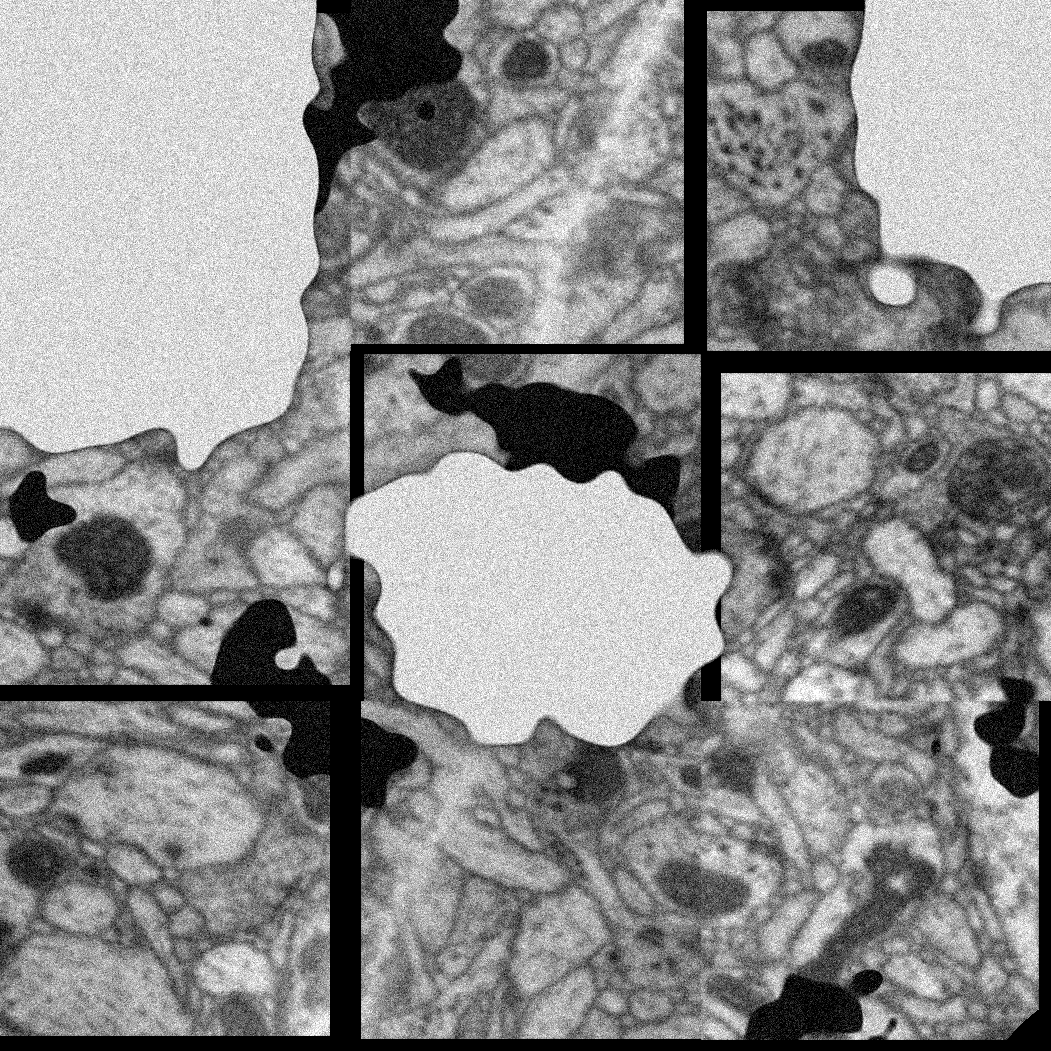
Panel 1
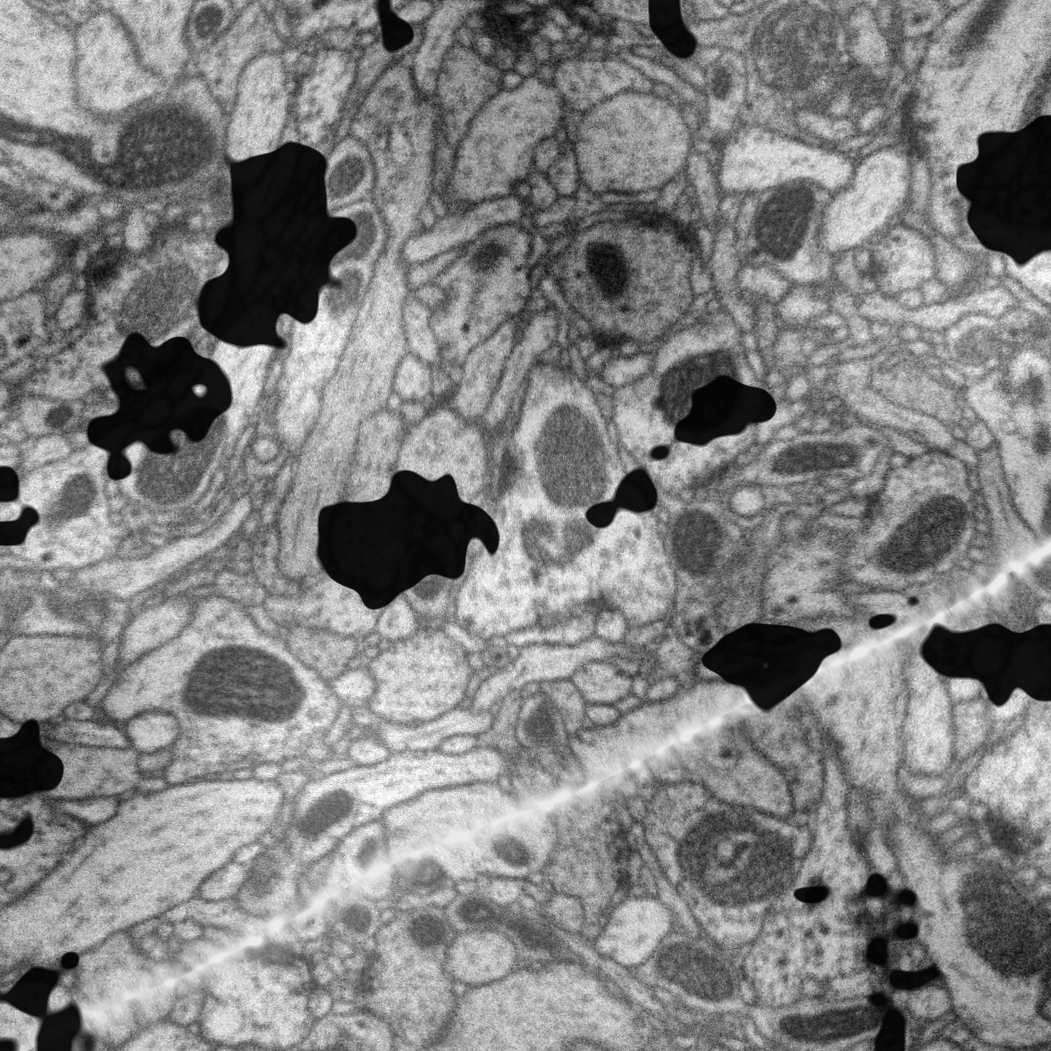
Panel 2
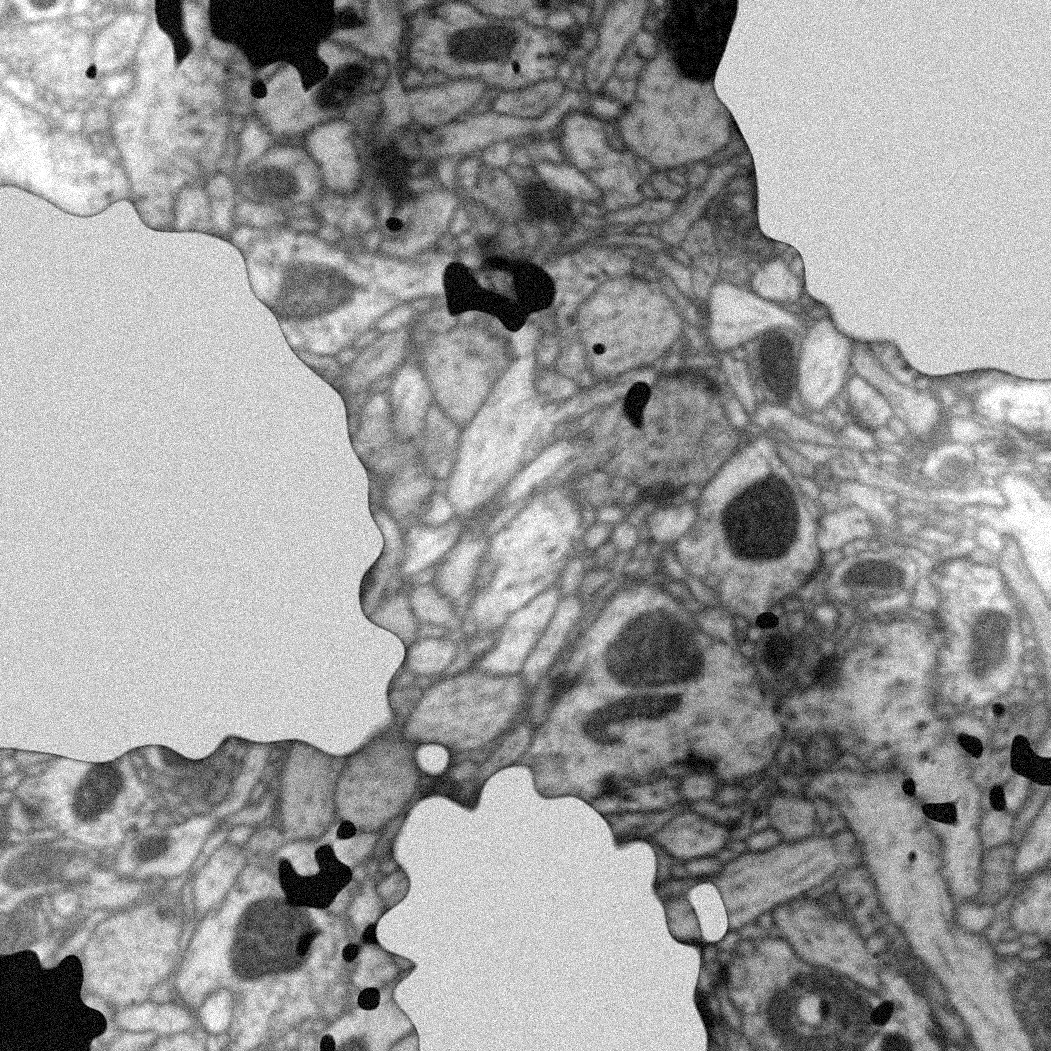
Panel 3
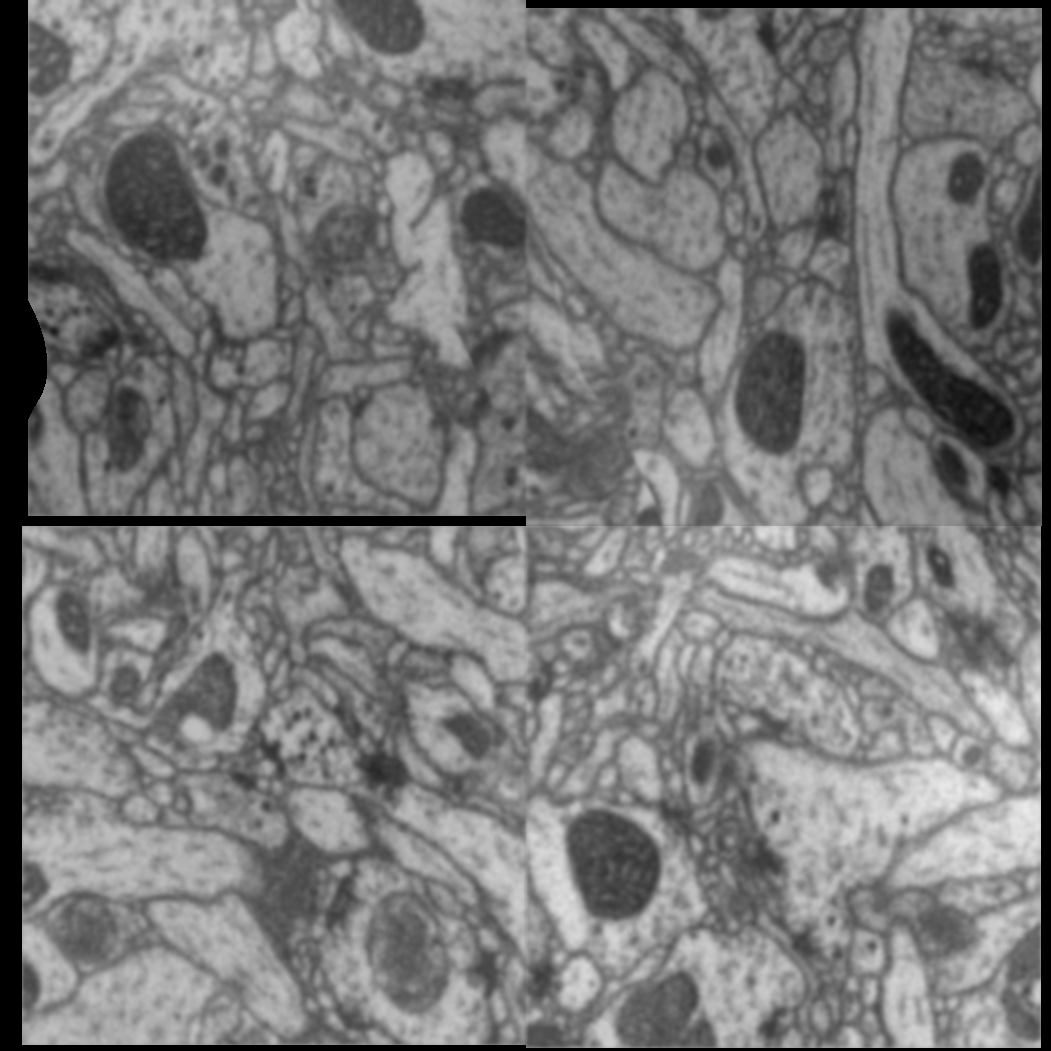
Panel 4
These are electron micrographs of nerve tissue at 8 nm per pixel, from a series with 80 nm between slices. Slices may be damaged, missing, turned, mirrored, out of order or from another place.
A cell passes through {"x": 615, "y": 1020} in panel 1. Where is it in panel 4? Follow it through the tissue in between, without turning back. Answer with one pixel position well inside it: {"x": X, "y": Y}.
{"x": 1014, "y": 767}

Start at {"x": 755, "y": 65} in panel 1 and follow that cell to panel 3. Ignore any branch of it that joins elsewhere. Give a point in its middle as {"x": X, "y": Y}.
{"x": 331, "y": 144}

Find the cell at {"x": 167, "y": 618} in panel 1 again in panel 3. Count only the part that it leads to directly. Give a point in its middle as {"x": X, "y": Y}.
{"x": 365, "y": 912}

